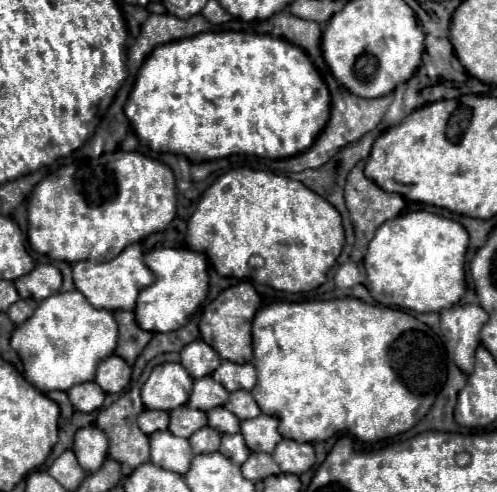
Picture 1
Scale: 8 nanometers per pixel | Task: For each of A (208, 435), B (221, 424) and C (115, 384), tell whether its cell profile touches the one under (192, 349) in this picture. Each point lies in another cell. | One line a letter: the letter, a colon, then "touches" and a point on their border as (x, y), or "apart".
A: apart
B: apart
C: apart

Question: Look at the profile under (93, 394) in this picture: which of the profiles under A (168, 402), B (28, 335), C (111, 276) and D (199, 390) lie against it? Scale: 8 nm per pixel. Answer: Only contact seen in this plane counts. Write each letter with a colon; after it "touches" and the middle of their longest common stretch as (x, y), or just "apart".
A: apart
B: touches (79, 383)
C: apart
D: apart

